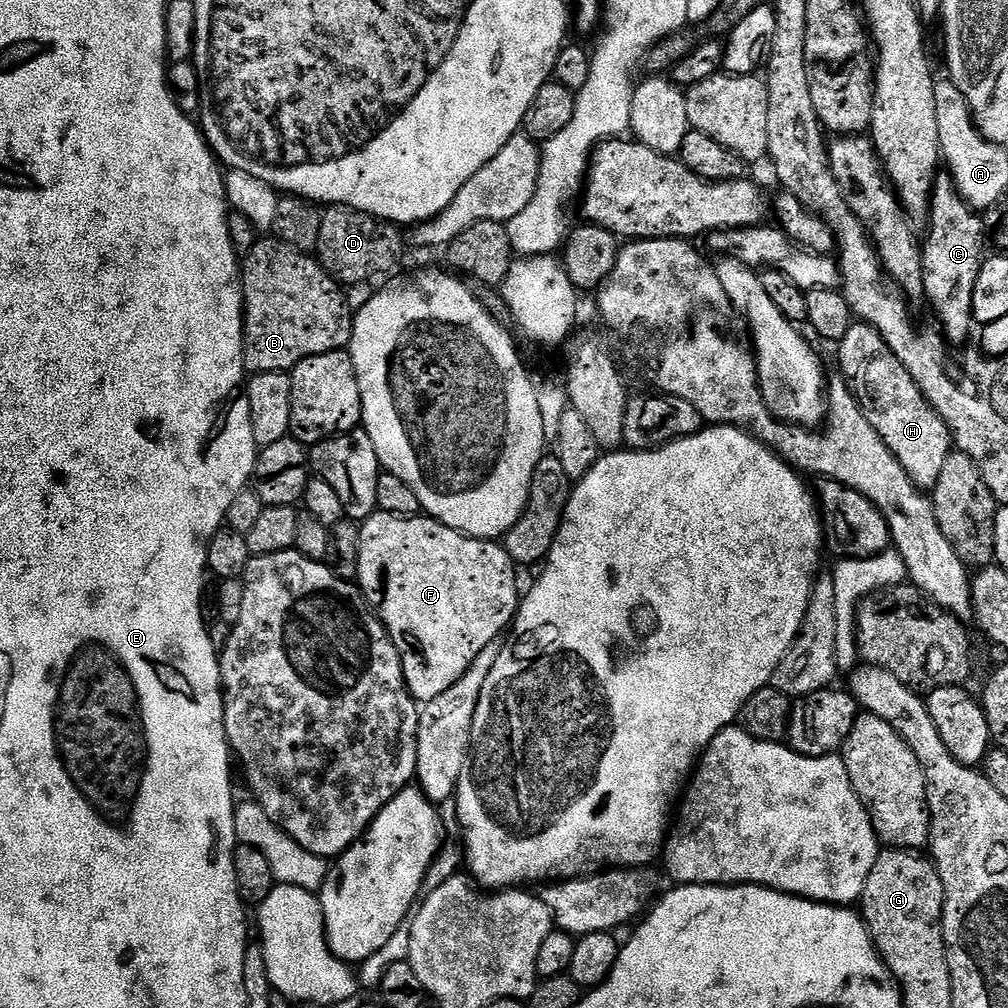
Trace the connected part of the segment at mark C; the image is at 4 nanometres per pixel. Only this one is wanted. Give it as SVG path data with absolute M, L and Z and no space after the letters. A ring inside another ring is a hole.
M937 175L936 185L932 188L930 215L926 221L928 241L925 239L922 244L924 295L927 303L932 303L933 310L940 315L939 327L949 341L964 340L974 329L974 285L986 259L984 220L980 216L983 215L961 198L951 176Z

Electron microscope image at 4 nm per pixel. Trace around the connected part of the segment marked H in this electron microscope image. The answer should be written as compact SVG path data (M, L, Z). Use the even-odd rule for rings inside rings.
M863 322L853 323L852 328L838 342L840 348L840 372L852 390L860 409L866 414L870 426L878 430L878 438L898 458L902 470L921 490L936 487L946 458L954 451L952 431L936 413L934 406L924 396L920 388L910 378L910 370L898 362L898 358L886 346L880 332Z

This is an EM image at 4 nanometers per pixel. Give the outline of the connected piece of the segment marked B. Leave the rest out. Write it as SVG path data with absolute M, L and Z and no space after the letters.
M260 238L260 241L248 252L248 257L242 260L242 287L244 290L244 368L249 373L257 372L287 372L291 373L298 362L302 362L311 356L326 354L327 352L338 352L347 349L352 342L352 322L354 319L354 310L348 304L348 298L345 289L330 275L315 255L307 251L295 248L293 244L287 244L279 238Z

